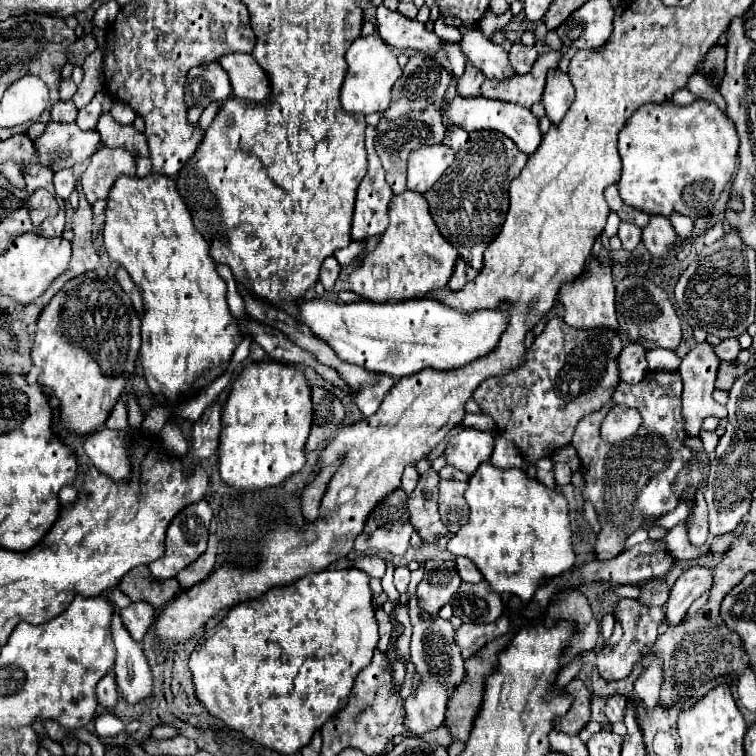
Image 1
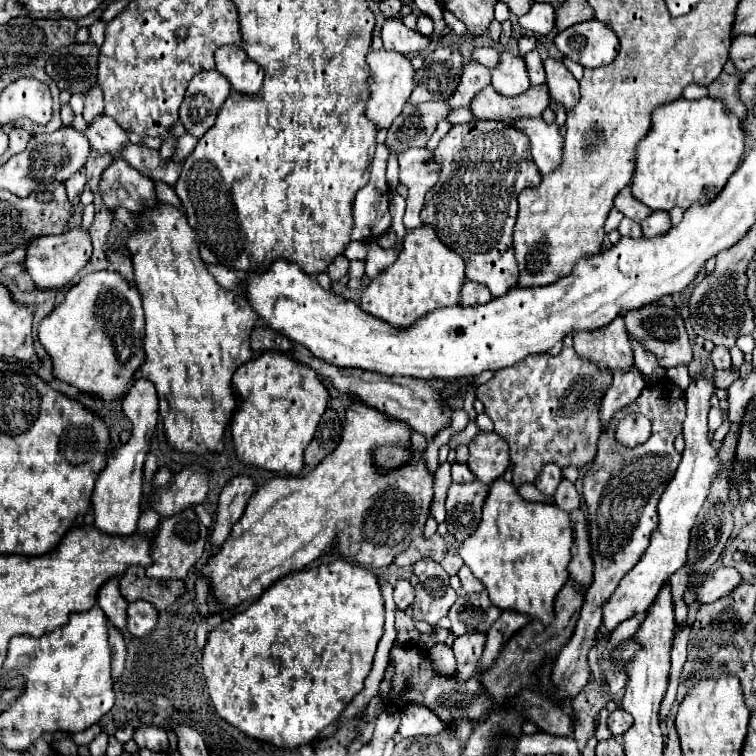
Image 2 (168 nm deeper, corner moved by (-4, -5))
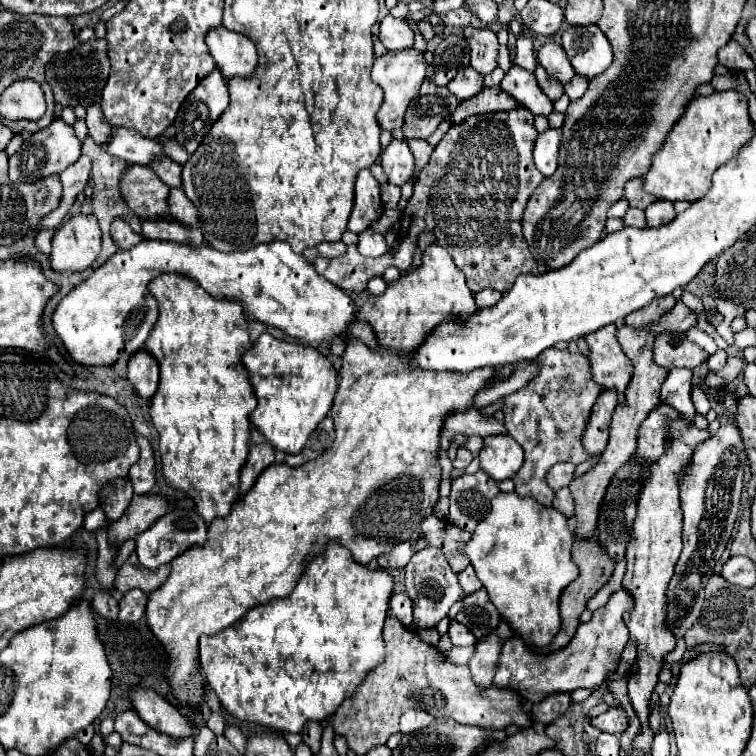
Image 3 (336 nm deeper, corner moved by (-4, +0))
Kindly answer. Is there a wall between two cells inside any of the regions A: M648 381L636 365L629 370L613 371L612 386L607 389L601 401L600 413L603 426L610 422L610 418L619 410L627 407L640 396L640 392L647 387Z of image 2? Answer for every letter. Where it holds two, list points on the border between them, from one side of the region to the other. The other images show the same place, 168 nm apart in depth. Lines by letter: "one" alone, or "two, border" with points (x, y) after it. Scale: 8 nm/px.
A: one

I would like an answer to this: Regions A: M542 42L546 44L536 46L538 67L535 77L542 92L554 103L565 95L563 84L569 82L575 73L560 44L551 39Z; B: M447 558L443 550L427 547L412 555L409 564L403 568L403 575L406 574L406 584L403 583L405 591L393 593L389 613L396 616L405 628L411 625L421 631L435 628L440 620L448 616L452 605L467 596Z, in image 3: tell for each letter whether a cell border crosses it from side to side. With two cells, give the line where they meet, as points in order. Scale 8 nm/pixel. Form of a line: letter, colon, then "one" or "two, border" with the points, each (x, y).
A: two, border (538, 66), (550, 75), (562, 84)
B: two, border (406, 591), (412, 604), (413, 624)

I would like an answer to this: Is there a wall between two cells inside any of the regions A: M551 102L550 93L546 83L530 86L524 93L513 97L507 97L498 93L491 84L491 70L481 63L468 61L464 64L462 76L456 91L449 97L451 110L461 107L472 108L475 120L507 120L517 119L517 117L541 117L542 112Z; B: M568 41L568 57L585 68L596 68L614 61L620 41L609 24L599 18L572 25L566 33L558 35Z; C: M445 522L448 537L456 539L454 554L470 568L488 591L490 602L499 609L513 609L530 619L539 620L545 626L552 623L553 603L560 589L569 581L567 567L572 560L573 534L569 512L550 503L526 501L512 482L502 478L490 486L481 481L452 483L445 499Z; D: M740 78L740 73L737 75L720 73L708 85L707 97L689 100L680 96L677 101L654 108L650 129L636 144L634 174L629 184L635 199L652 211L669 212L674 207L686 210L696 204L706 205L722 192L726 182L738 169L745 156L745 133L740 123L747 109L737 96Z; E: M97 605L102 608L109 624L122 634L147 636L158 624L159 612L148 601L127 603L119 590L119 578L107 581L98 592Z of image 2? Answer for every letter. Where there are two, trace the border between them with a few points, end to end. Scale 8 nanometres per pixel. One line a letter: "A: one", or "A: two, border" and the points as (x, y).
A: two, border (491, 84), (484, 86), (475, 95), (469, 106)
B: one
C: two, border (489, 486), (482, 503), (479, 523), (467, 537), (457, 543)
D: two, border (707, 96), (719, 100), (740, 120)
E: two, border (129, 604), (125, 610), (127, 632)

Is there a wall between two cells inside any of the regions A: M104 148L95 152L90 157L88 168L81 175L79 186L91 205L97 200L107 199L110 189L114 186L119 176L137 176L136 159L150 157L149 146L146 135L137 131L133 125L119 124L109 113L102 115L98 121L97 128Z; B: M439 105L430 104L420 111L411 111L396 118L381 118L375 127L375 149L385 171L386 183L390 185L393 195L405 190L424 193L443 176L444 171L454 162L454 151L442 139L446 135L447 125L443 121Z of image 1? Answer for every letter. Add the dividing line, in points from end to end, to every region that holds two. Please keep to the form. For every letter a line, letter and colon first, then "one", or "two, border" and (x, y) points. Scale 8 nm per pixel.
A: two, border (104, 146), (123, 147), (135, 159)
B: two, border (440, 143), (417, 147), (406, 158), (407, 189)

